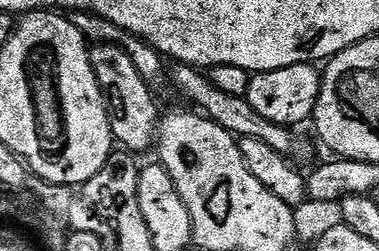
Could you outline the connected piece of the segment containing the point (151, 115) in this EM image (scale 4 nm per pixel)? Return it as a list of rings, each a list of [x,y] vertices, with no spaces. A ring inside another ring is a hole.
[[[96,44],[90,49],[93,74],[103,91],[107,104],[109,126],[116,145],[132,154],[140,154],[154,145],[157,136],[159,113],[157,104],[149,90],[149,81],[137,74],[137,66],[129,59],[129,54],[117,46]]]

